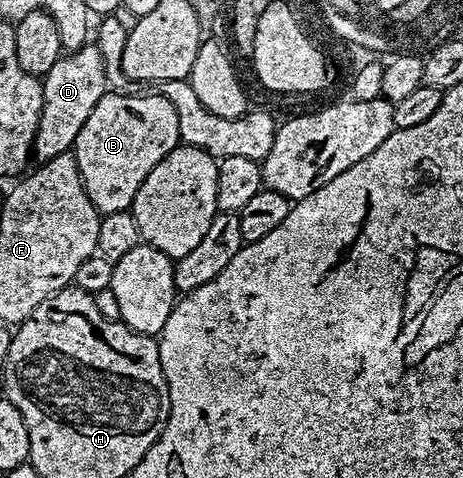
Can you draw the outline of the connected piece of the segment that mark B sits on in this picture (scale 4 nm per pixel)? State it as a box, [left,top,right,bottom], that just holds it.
[74,91,181,215]

